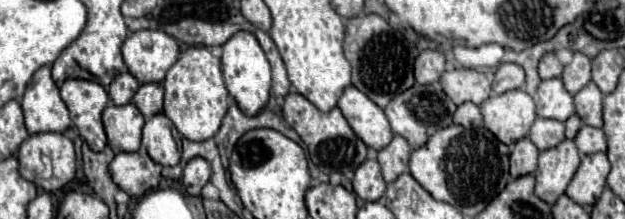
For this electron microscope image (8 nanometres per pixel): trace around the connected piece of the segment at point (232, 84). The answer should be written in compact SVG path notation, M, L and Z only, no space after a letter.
M251 32L233 34L223 44L221 66L223 66L225 86L227 86L229 94L235 98L237 106L241 108L241 112L247 114L247 116L257 116L267 106L269 90L271 90L271 68L269 68L269 62L265 58L257 38Z

